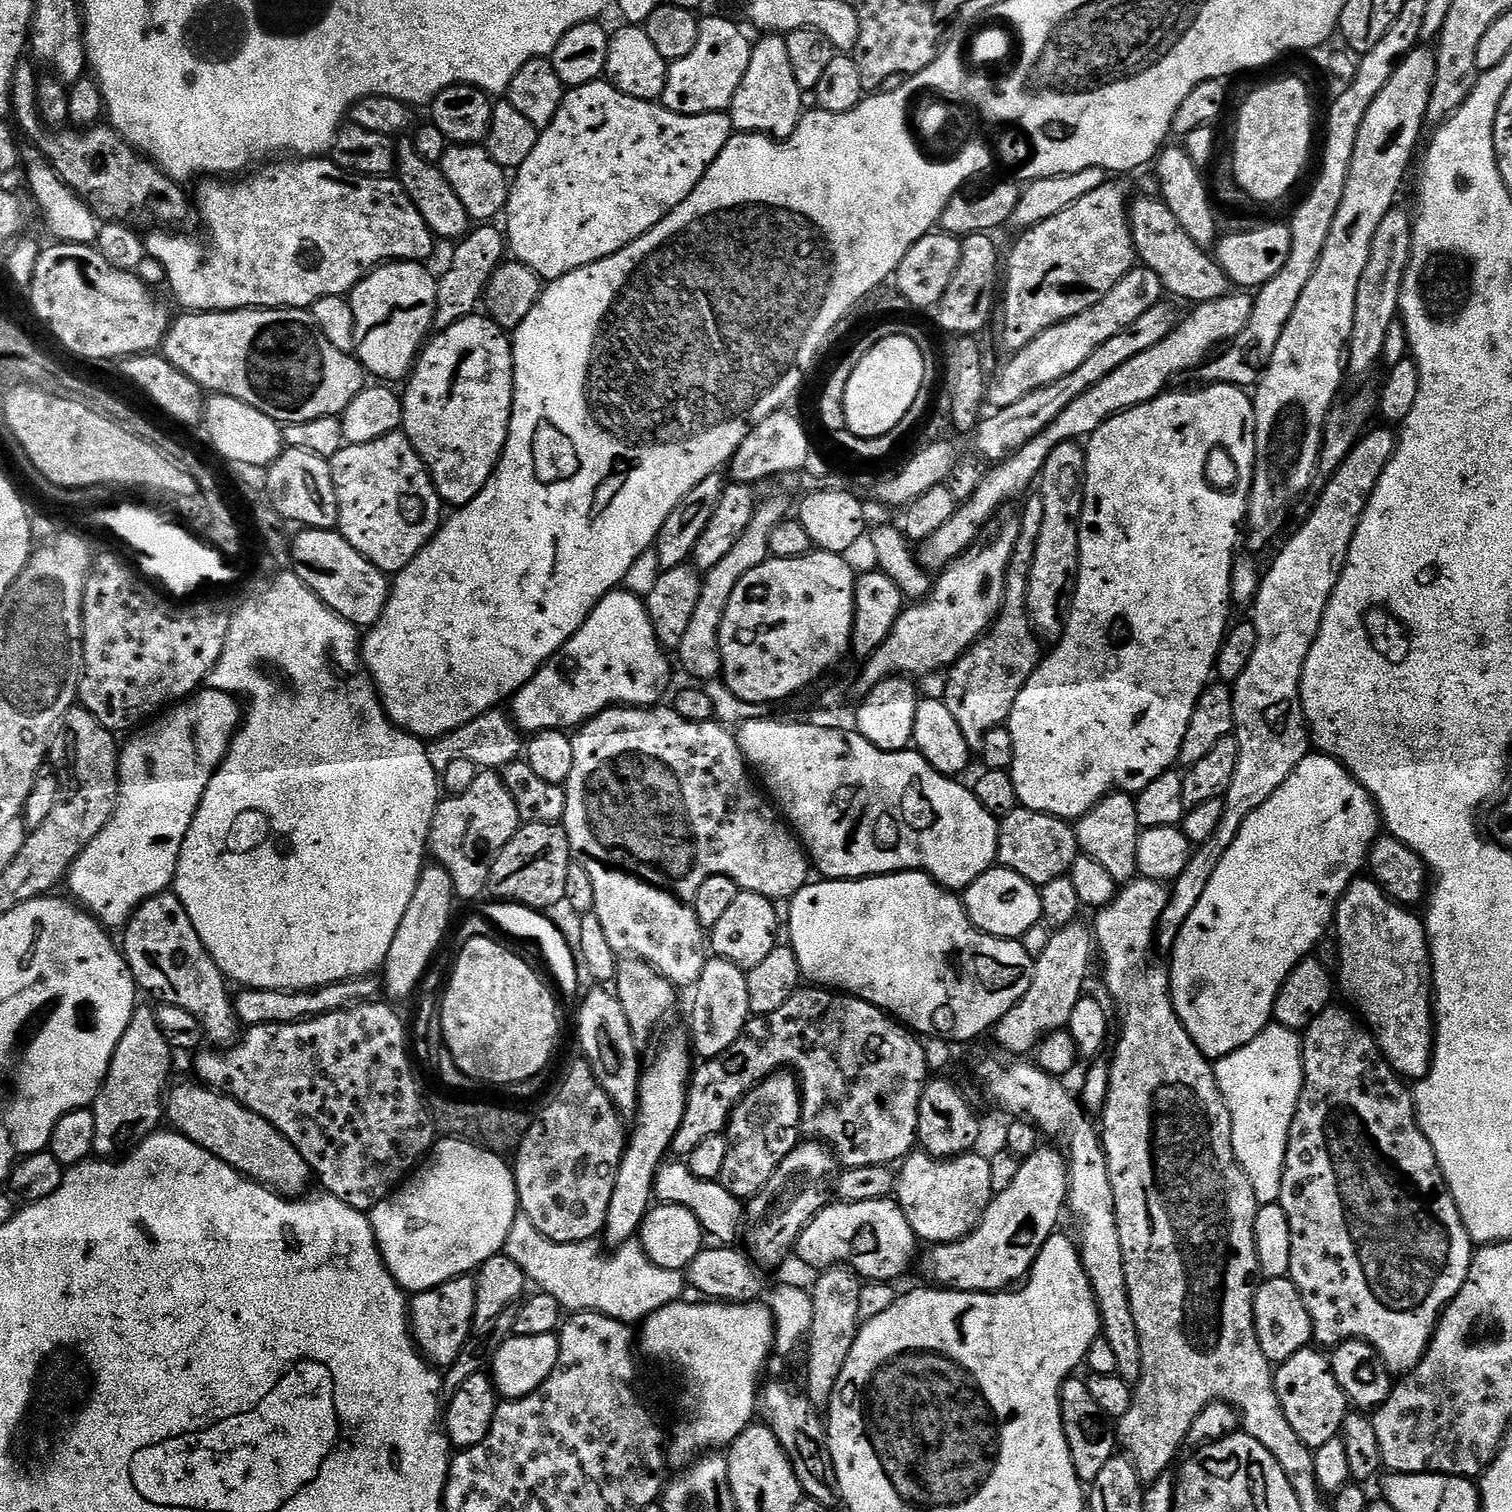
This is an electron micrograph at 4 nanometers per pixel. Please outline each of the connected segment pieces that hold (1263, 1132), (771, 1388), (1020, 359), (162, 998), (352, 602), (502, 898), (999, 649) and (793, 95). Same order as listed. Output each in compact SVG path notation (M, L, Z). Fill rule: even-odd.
M1272 1022L1263 1028L1246 1046L1234 1050L1229 1056L1215 1061L1216 1085L1224 1104L1228 1108L1228 1117L1232 1123L1232 1153L1240 1165L1257 1201L1260 1204L1273 1203L1280 1194L1280 1171L1284 1169L1284 1146L1288 1131L1292 1125L1292 1116L1296 1113L1296 1103L1300 1097L1300 1086L1304 1082L1304 1058L1302 1040L1291 1028Z
M768 1384L756 1393L756 1412L759 1419L778 1438L782 1450L798 1480L801 1493L807 1499L828 1506L834 1500L834 1473L828 1459L826 1428L815 1407L809 1404L807 1395L791 1392L784 1384Z
M1133 266L1109 292L1105 292L1098 303L1090 306L1090 310L1082 310L1082 314L1066 322L1058 322L1058 326L1050 326L1050 330L1042 330L1042 334L1022 346L1022 350L1011 353L1000 376L993 380L991 377L987 381L987 403L992 403L993 409L1005 408L1018 402L1018 398L1024 398L1026 394L1078 370L1078 366L1082 366L1082 362L1086 362L1086 358L1090 358L1090 354L1094 354L1094 350L1098 350L1098 346L1102 346L1106 338L1114 338L1118 330L1130 326L1130 322L1134 322L1143 311L1161 303L1164 295L1163 284L1154 274L1154 270Z
M171 891L161 892L158 896L151 896L145 900L123 925L124 944L122 955L132 981L141 993L149 992L153 1001L170 1006L180 1006L195 1018L202 1029L202 1036L212 1046L228 1046L237 1039L238 1021L234 1009L233 999L228 996L229 985L220 973L220 967L210 958L210 954L202 946L182 902Z
M301 527L297 532L300 533L290 540L291 571L330 611L356 625L357 629L366 630L375 624L388 600L389 577L358 554L338 530Z
M524 824L506 842L502 851L492 858L488 869L488 888L495 899L500 902L522 904L526 908L548 910L551 904L560 904L566 892L566 874L570 863L568 840L564 837L563 827L554 824Z
M1011 569L1006 578L1005 595L995 622L988 631L951 665L948 680L956 692L964 692L964 705L958 708L960 728L968 738L980 738L990 728L1003 725L1022 686L1040 665L1041 643L1027 618L1027 571Z
M764 34L759 38L760 41L755 41L752 44L752 53L746 66L746 72L734 94L732 103L726 109L726 114L732 119L733 129L737 133L771 136L773 140L783 142L794 134L796 125L800 122L802 115L800 96L802 96L802 90L797 86L793 71L790 70L787 39L780 34Z

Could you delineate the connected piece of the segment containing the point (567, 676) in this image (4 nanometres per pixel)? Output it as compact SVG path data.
M610 591L592 607L592 613L584 619L579 630L517 689L510 700L511 719L521 733L531 734L551 728L575 729L585 720L613 706L647 708L659 705L660 695L668 684L668 660L664 655L665 649L652 629L645 601L633 592Z

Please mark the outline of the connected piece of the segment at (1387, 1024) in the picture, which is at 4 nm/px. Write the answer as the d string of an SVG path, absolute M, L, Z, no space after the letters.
M1353 879L1340 899L1336 901L1334 932L1336 928L1336 944L1340 947L1338 988L1339 991L1340 988L1344 991L1345 998L1349 1000L1347 1003L1355 1009L1359 1019L1375 1038L1376 1047L1380 1049L1385 1065L1397 1076L1415 1082L1428 1073L1434 1039L1428 993L1430 984L1426 979L1426 973L1430 968L1426 928L1421 917L1419 920L1412 913L1415 911L1397 904L1394 900L1389 900L1388 893L1375 880L1360 879Z

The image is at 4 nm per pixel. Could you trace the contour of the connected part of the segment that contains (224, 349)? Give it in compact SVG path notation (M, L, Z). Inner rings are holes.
M239 308L233 312L190 312L185 311L184 316L180 316L169 323L167 331L164 333L162 343L162 355L186 378L190 378L205 393L219 394L222 396L233 396L238 398L238 402L246 402L246 406L254 406L254 410L262 410L271 420L283 426L294 422L310 422L310 418L326 418L327 416L339 417L344 411L344 407L352 401L366 386L366 373L360 361L355 355L343 352L334 347L330 342L326 342L323 336L310 330L307 323L296 324L300 320L301 313L290 308Z

